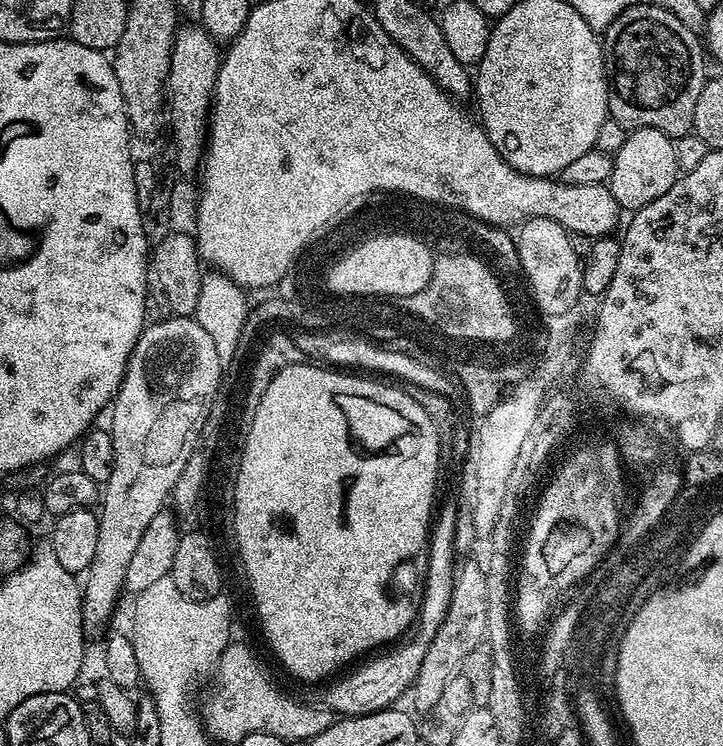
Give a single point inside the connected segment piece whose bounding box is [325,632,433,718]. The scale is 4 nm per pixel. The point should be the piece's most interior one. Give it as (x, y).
(369, 689)

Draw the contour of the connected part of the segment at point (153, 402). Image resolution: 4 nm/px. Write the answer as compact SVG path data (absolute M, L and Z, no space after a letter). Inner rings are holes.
M169 315L169 320L160 320L157 324L149 323L144 331L140 333L136 339L134 350L128 359L128 365L124 371L124 381L120 383L120 388L116 392L114 399L110 404L110 413L112 412L112 424L110 423L110 431L112 433L112 445L114 446L114 462L112 463L112 473L108 479L108 483L102 488L102 503L98 508L100 525L98 526L98 554L94 554L94 562L90 571L87 573L86 579L83 581L83 606L82 614L84 615L85 629L100 628L112 616L112 611L116 608L116 599L119 598L120 592L125 591L124 579L126 578L126 566L130 566L130 558L134 558L134 550L138 550L138 542L142 542L142 534L146 534L146 526L150 526L150 521L159 514L165 511L166 505L170 500L170 493L175 486L179 475L186 472L187 460L195 451L195 443L197 437L196 432L200 432L200 420L202 419L202 410L207 410L208 400L211 392L216 392L216 382L221 379L221 365L218 360L218 354L212 348L211 338L206 334L192 316L176 316Z

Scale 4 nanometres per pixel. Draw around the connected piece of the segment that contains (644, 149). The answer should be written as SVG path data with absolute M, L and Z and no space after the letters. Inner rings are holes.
M638 128L625 135L619 151L612 156L612 173L607 182L621 209L635 210L646 206L654 202L654 198L662 198L662 194L674 186L678 173L672 141L673 137L653 128Z

